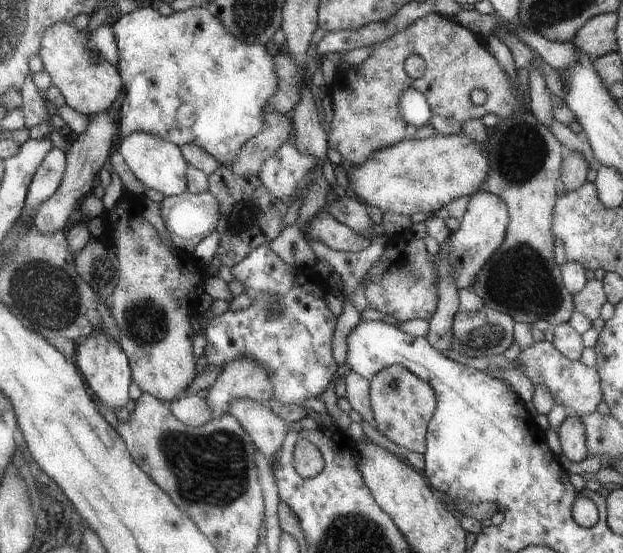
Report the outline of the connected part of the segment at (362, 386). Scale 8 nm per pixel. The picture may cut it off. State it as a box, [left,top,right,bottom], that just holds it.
[344,369,377,427]

